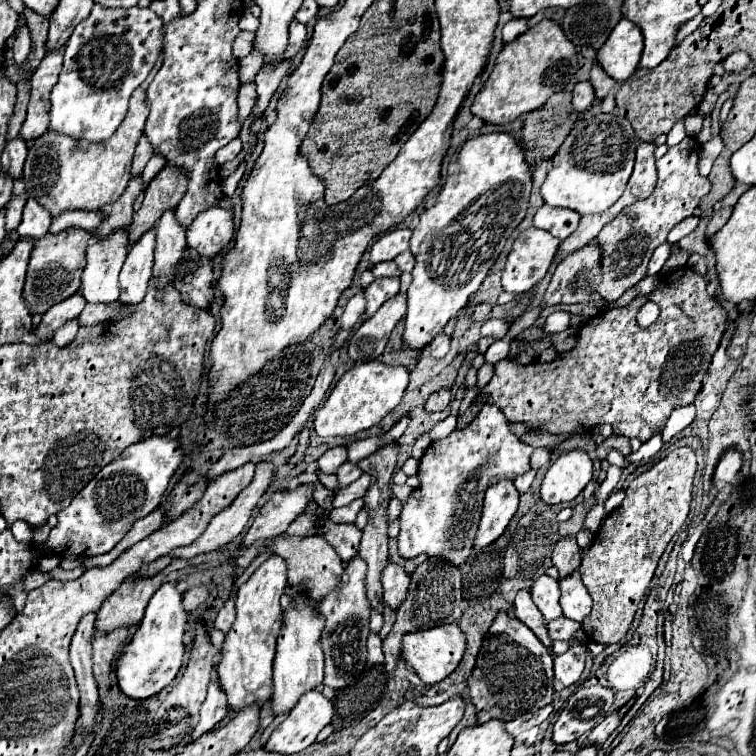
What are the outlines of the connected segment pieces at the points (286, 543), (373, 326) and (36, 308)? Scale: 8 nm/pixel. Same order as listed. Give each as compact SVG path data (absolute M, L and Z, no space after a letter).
M311 535L311 537L275 537L271 541L259 543L259 545L249 547L249 549L239 547L235 551L235 565L245 569L267 545L273 547L273 553L277 553L279 557L283 557L287 561L289 577L287 577L285 593L289 597L295 599L299 595L305 595L313 603L319 603L319 601L323 601L329 595L329 591L335 591L341 585L341 575L345 571L343 569L343 561L339 559L335 549L331 549L331 545L321 535Z
M403 293L395 295L395 299L385 301L381 309L373 317L363 321L361 327L351 335L347 345L349 359L355 363L377 359L383 353L393 327L401 317L405 317L405 311L407 305Z
M67 229L67 233L51 235L47 233L41 237L31 251L27 279L23 287L23 301L29 307L31 315L43 315L53 305L61 303L65 297L71 297L79 289L83 265L85 265L85 247L91 235L83 233L81 229Z

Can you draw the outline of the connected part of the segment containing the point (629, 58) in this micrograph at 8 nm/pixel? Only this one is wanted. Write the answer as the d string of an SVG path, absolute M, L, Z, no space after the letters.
M623 17L619 25L615 25L603 47L597 51L597 63L615 81L627 81L639 63L641 51L643 51L641 29Z

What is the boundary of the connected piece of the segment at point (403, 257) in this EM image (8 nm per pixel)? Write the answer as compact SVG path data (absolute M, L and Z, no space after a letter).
M405 251L405 253L397 255L393 261L397 263L397 267L399 267L401 271L411 271L413 265L415 265L415 259L413 259L413 253L411 253L411 251Z

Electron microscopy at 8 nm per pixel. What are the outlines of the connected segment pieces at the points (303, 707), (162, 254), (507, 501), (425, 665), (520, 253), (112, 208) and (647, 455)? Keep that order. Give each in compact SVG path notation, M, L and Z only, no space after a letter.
M317 689L305 693L285 721L271 733L265 749L287 755L303 751L317 739L319 731L331 723L333 713L333 703Z
M167 209L157 225L157 245L155 245L155 267L153 275L161 277L161 285L171 283L175 265L185 249L185 227L177 221L173 209Z
M505 479L487 489L479 529L473 541L475 551L485 549L505 531L505 527L509 525L511 517L517 511L517 505L519 505L519 491L515 489L513 481Z
M457 623L439 625L433 629L427 629L427 631L405 633L403 641L401 641L401 657L415 669L415 673L427 685L435 685L439 681L443 681L449 673L453 673L455 667L459 665L463 653L465 653L465 635L457 627Z
M529 227L513 243L503 269L503 289L509 293L527 293L535 283L539 283L557 249L559 239L549 231Z
M131 177L127 189L123 191L123 195L111 203L105 205L101 209L103 213L103 229L99 231L99 237L103 237L103 233L111 233L111 229L119 229L119 225L129 225L131 217L133 217L133 201L137 199L137 195L145 189L143 185L143 177Z
M657 433L643 443L636 452L631 452L626 459L629 463L647 462L662 448L662 433Z

